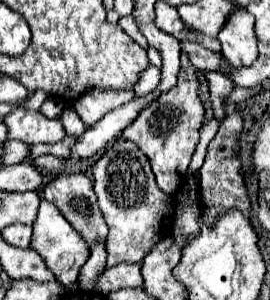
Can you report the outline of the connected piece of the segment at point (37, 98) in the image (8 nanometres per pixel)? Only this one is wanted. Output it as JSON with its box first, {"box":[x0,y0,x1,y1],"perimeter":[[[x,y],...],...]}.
{"box":[22,90,47,110],"perimeter":[[[38,90],[34,94],[30,94],[26,101],[23,103],[22,107],[25,109],[40,110],[42,103],[46,100],[47,95],[44,91]]]}

